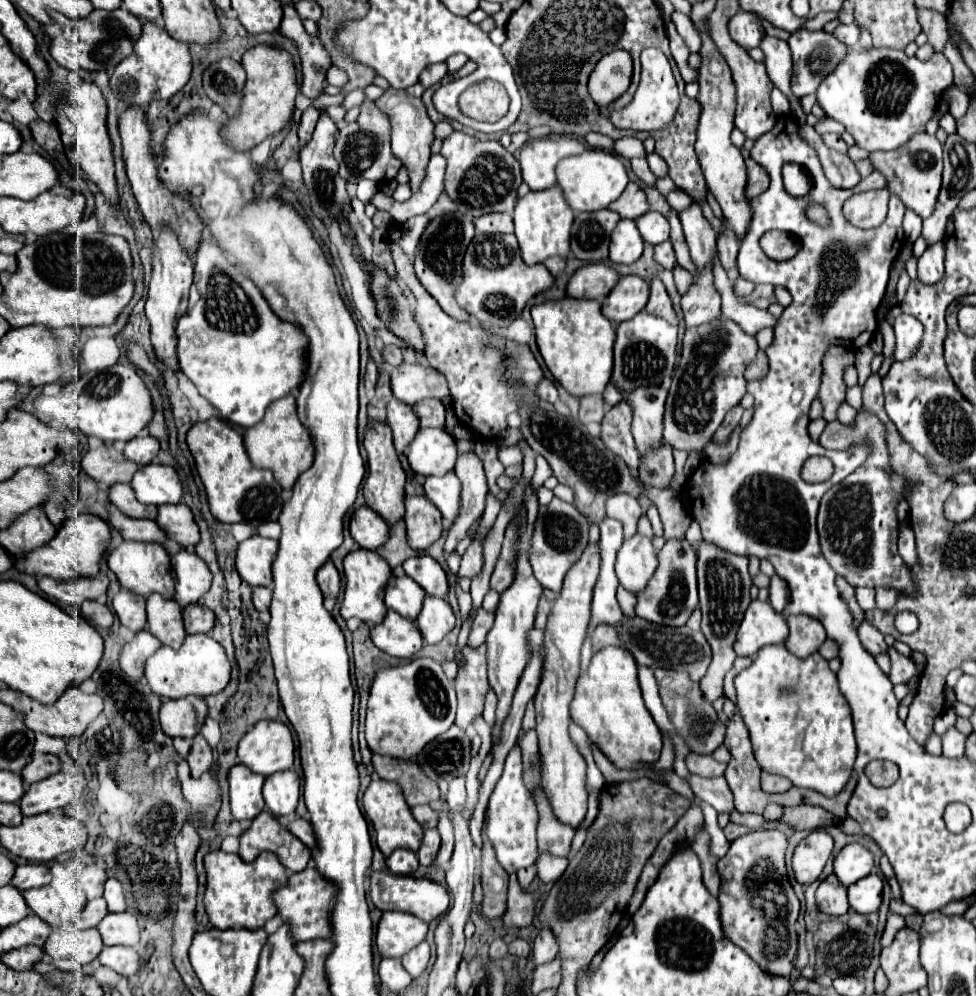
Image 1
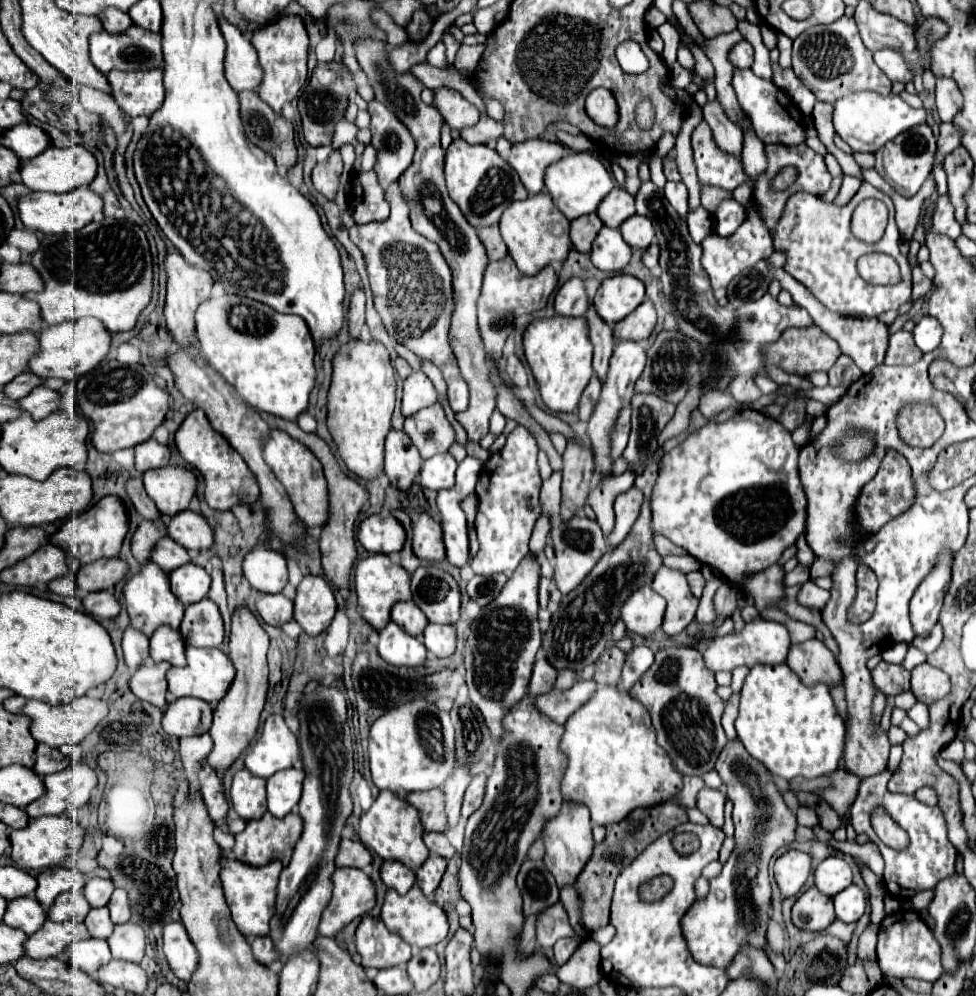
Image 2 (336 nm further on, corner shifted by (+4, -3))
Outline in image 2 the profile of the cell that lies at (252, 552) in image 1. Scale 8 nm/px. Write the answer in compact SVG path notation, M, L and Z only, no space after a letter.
M252 549L244 559L244 577L262 593L280 593L288 583L286 557L274 549Z

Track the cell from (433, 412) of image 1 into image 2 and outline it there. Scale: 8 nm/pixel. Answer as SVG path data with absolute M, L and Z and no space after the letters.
M434 403L416 415L406 417L404 433L412 439L422 459L430 459L432 455L446 453L454 443L454 429L444 415L440 403Z

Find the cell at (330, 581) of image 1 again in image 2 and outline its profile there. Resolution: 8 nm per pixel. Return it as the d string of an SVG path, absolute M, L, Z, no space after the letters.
M308 575L300 581L294 599L294 619L300 623L304 633L320 635L332 623L336 613L334 593L326 579Z

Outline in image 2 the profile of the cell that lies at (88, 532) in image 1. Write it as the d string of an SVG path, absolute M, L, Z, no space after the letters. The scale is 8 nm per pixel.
M108 495L100 499L96 505L92 505L90 511L84 511L78 517L72 517L68 523L64 523L64 527L50 537L50 543L62 547L70 555L74 555L82 565L86 565L100 557L116 557L120 553L126 533L128 533L126 509L116 495Z

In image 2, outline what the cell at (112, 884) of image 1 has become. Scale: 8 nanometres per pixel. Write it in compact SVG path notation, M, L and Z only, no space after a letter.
M116 889L112 893L108 909L110 909L112 923L126 923L130 919L130 905L128 905L128 897L124 889Z

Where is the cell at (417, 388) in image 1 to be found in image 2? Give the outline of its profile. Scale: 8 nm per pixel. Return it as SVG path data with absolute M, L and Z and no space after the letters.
M412 373L404 381L404 397L402 397L402 415L414 415L416 411L434 405L436 399L436 389L432 381L424 373Z

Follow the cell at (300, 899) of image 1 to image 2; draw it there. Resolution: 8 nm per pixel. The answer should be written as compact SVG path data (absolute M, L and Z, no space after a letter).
M342 867L334 871L332 881L332 899L322 913L318 927L318 933L324 937L334 937L352 919L372 911L372 907L376 905L374 883L364 871Z

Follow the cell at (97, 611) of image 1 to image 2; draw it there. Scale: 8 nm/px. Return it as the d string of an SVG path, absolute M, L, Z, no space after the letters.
M96 591L96 593L88 593L84 599L84 609L88 615L92 617L106 617L106 619L114 619L120 613L120 605L116 601L116 597L110 591Z

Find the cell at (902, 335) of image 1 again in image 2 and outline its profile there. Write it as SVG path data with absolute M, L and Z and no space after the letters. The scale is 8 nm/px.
M924 315L924 317L916 323L916 327L914 327L914 341L916 341L916 345L918 345L924 353L928 353L928 351L932 351L932 349L938 347L940 339L942 339L940 321L938 321L936 317L932 317L932 315Z

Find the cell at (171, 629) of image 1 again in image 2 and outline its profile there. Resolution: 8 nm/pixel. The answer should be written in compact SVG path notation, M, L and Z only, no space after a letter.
M162 625L154 631L150 637L150 657L152 661L168 661L170 665L176 667L186 667L186 657L184 657L186 643L178 631L172 631L170 627Z

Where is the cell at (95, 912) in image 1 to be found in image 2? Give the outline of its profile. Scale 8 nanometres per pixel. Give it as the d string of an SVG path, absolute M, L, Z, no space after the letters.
M106 907L92 909L84 923L88 927L88 933L96 939L108 939L108 935L112 935L112 929L114 929L114 923L110 921L110 915L108 915Z

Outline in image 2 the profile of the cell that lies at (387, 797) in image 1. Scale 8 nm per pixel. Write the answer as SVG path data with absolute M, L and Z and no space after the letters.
M380 791L380 795L374 799L370 811L366 811L360 817L360 841L378 853L382 859L394 859L416 871L426 859L428 859L428 847L422 841L424 827L420 823L418 811L394 795L392 791Z

